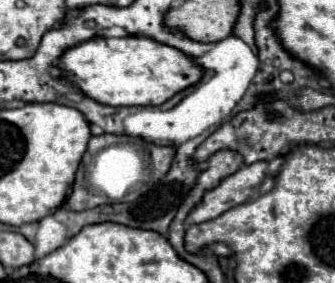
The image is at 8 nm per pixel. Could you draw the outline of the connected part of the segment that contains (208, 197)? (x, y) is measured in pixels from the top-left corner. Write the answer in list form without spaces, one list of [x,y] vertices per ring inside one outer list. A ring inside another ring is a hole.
[[[259,161],[253,165],[245,165],[237,173],[223,179],[217,187],[209,189],[203,195],[199,205],[195,205],[189,211],[185,223],[193,225],[193,223],[209,221],[209,219],[219,217],[227,209],[245,203],[253,193],[259,191],[259,187],[265,179],[265,169],[267,169],[267,163]]]

